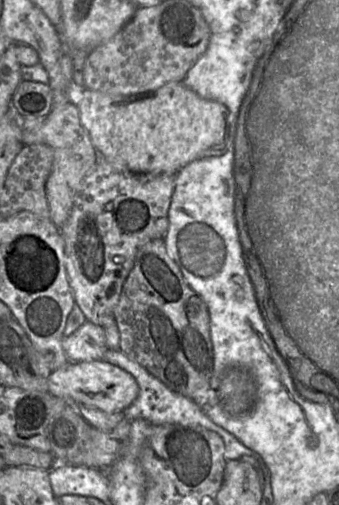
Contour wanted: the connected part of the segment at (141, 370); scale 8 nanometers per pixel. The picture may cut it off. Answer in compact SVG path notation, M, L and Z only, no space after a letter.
M108 349L102 360L130 373L138 384L139 394L137 398L127 409L122 412L129 422L135 419L143 419L151 425L173 424L190 427L203 427L217 433L222 438L225 445L224 457L227 461L239 460L244 455L256 456L259 460L260 468L265 468L270 477L269 469L263 460L252 450L243 445L234 435L216 425L193 400L167 388L159 379L151 375L144 367L118 350Z

